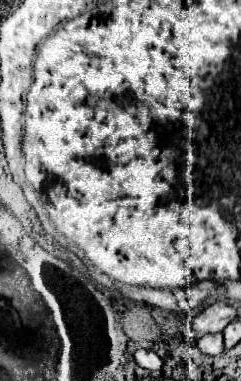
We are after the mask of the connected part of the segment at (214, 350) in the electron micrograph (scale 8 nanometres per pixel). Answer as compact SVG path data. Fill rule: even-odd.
M208 334L208 336L202 336L198 338L198 348L200 352L208 354L208 356L218 356L224 352L224 340L222 340L222 334Z

